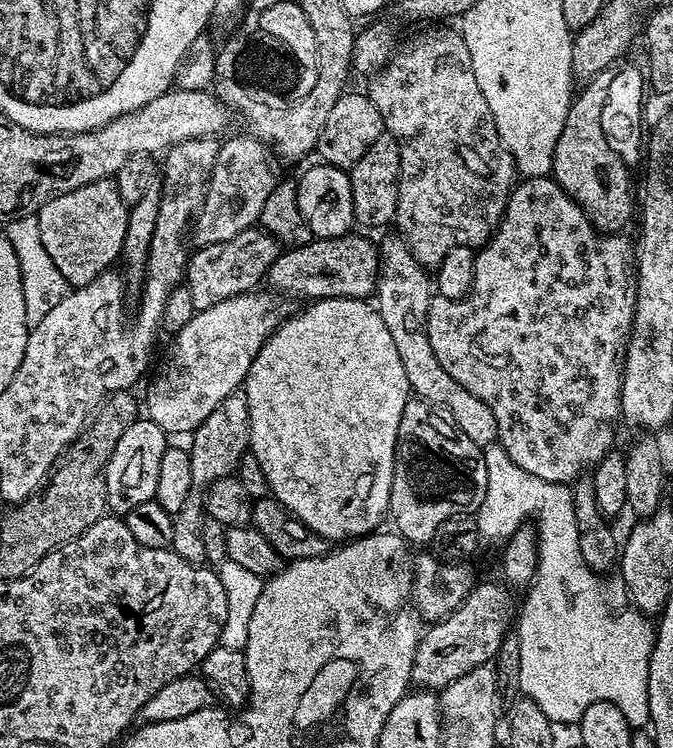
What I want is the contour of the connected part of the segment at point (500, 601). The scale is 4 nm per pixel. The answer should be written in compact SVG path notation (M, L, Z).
M477 583L461 604L444 620L437 620L423 633L414 654L412 684L424 690L439 690L450 686L454 678L462 678L474 666L495 661L504 635L514 624L512 604L508 601L509 589L503 583Z

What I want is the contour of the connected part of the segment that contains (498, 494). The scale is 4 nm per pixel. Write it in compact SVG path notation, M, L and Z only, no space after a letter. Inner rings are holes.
M499 442L488 445L484 449L484 457L486 458L486 474L488 481L486 482L486 498L482 498L482 506L475 512L476 525L480 531L481 537L485 541L497 540L503 542L510 535L510 527L508 528L508 520L516 520L515 522L524 522L528 516L536 515L540 521L535 521L534 527L538 533L538 543L540 545L540 556L536 562L536 578L532 581L527 589L528 597L524 600L524 605L521 606L520 612L518 608L518 635L520 638L520 649L522 650L522 666L520 667L520 687L519 691L523 693L527 699L540 707L542 714L546 714L546 718L551 720L553 725L560 724L575 725L582 718L582 714L586 714L586 706L590 706L596 700L605 700L606 702L614 702L614 706L618 706L618 710L622 710L622 714L626 714L626 722L633 730L644 730L650 724L650 698L648 697L648 675L650 674L650 654L652 647L656 641L656 629L653 621L645 616L643 612L639 612L632 605L628 598L628 591L623 580L613 578L607 584L604 578L601 578L597 573L584 564L582 554L579 550L579 530L575 521L569 518L570 512L570 488L567 484L551 484L542 478L534 478L534 474L526 474L526 470L522 470L518 466L514 466L514 462L510 462L510 454L506 454L506 450Z

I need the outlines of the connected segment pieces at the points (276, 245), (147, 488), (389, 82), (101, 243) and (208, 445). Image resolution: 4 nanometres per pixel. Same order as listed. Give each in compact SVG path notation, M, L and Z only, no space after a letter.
M259 226L242 230L242 234L226 242L214 242L197 247L189 255L186 269L186 286L190 290L190 298L194 298L197 312L210 306L218 306L218 302L226 302L226 298L253 291L259 285L256 283L267 277L270 266L274 266L281 251L280 241L275 240L269 232Z
M141 418L126 426L126 434L118 438L114 454L106 466L106 486L108 487L108 506L113 513L123 514L134 510L134 506L147 500L155 500L158 486L158 469L162 454L170 447L170 436L154 421Z
M428 26L425 32L420 32L404 49L393 51L392 59L380 69L379 72L375 73L371 77L372 89L367 89L366 95L371 98L374 102L374 106L378 106L378 114L382 114L384 119L384 127L386 129L387 135L393 136L398 142L400 147L400 181L398 182L398 206L396 207L396 218L394 221L395 227L400 227L398 229L399 235L408 244L408 248L414 254L414 258L421 264L425 270L434 270L442 262L442 258L446 258L446 254L450 254L450 250L454 246L466 246L467 248L476 250L481 246L488 243L488 239L491 238L493 232L495 232L496 227L500 225L500 220L504 216L504 208L508 205L508 196L512 192L513 188L516 187L518 183L518 173L516 171L516 163L514 158L506 150L506 146L502 142L502 138L498 134L498 126L494 126L494 114L490 114L490 106L486 106L486 98L482 98L482 90L478 90L478 78L474 78L474 66L470 62L470 50L466 50L466 42L464 41L463 35L459 31L456 32L452 28L444 28L448 26Z
M107 179L78 186L78 190L70 190L61 196L54 196L50 202L40 207L39 212L35 213L38 218L38 231L42 233L42 246L46 246L46 254L50 254L54 266L58 266L62 278L66 278L66 282L72 288L81 288L94 282L94 278L109 271L115 265L112 263L120 260L120 251L126 238L128 209L129 205L124 203L122 194L118 194L115 183Z
M242 390L226 394L218 406L191 433L190 474L192 475L192 493L182 506L180 512L172 513L174 522L174 538L172 539L172 551L178 553L186 562L191 564L204 564L210 551L209 545L204 545L204 520L206 521L206 500L201 494L207 493L208 488L222 478L233 475L236 467L240 465L240 459L250 450L250 410L248 399Z

